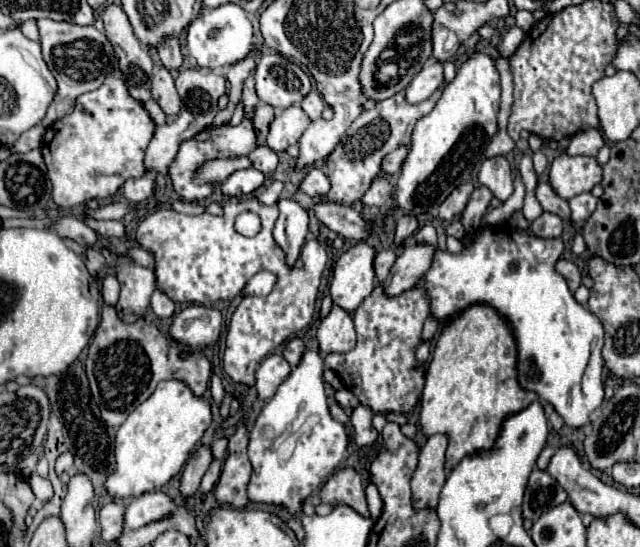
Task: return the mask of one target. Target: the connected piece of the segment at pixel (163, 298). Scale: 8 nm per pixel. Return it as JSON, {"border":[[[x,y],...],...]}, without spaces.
{"border":[[[156,290],[156,292],[152,294],[152,310],[154,310],[154,314],[156,314],[158,318],[170,318],[170,316],[174,314],[176,306],[174,306],[174,302],[172,302],[164,292]]]}

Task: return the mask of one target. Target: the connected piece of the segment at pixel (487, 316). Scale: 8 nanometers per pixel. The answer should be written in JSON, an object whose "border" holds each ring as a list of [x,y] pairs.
{"border":[[[474,304],[456,316],[450,324],[446,324],[436,340],[432,360],[426,372],[426,384],[420,398],[420,426],[424,436],[446,434],[448,450],[446,450],[446,472],[450,472],[464,456],[472,456],[476,452],[488,452],[494,448],[494,442],[500,434],[502,422],[526,406],[530,406],[538,396],[534,392],[526,392],[516,382],[516,342],[510,334],[506,320],[496,314],[490,306]]]}

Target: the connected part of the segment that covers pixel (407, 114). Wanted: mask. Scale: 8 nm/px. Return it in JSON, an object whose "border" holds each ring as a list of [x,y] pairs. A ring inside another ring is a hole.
{"border":[[[400,92],[384,102],[378,102],[374,108],[362,112],[360,118],[348,128],[348,132],[344,134],[336,150],[322,164],[322,172],[328,176],[332,184],[326,198],[332,202],[344,202],[344,204],[358,202],[368,190],[368,186],[372,184],[372,180],[380,176],[380,162],[384,154],[400,146],[410,146],[410,134],[414,124],[434,108],[438,98],[440,96],[430,96],[428,100],[412,106],[406,102],[404,92]]]}

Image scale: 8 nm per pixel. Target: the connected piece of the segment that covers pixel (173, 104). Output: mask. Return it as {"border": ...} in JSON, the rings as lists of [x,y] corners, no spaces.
{"border":[[[164,66],[152,78],[152,96],[168,116],[178,114],[180,98],[178,98],[178,92],[174,88],[174,78]]]}

